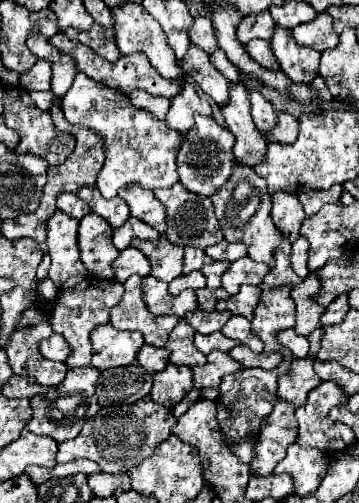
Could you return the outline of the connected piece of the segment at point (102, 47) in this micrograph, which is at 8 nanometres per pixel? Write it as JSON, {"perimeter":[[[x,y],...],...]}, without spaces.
{"perimeter":[[[93,24],[89,30],[75,30],[75,28],[67,28],[65,34],[71,38],[71,40],[77,40],[77,42],[83,42],[87,46],[91,46],[101,58],[105,60],[117,60],[121,54],[119,54],[119,48],[115,44],[115,30],[113,26],[111,28],[105,28],[101,24]]]}

